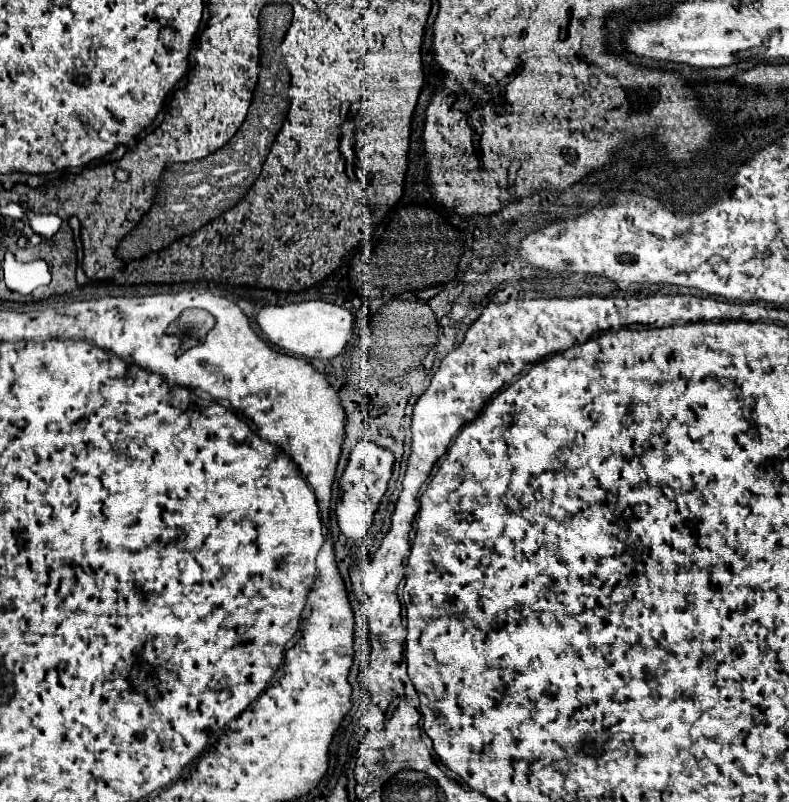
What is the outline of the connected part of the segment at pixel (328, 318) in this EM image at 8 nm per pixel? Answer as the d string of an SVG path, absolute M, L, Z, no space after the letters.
M302 301L288 305L264 305L256 313L256 323L274 345L290 351L292 355L306 359L332 359L342 353L344 345L352 337L354 315L334 303Z

